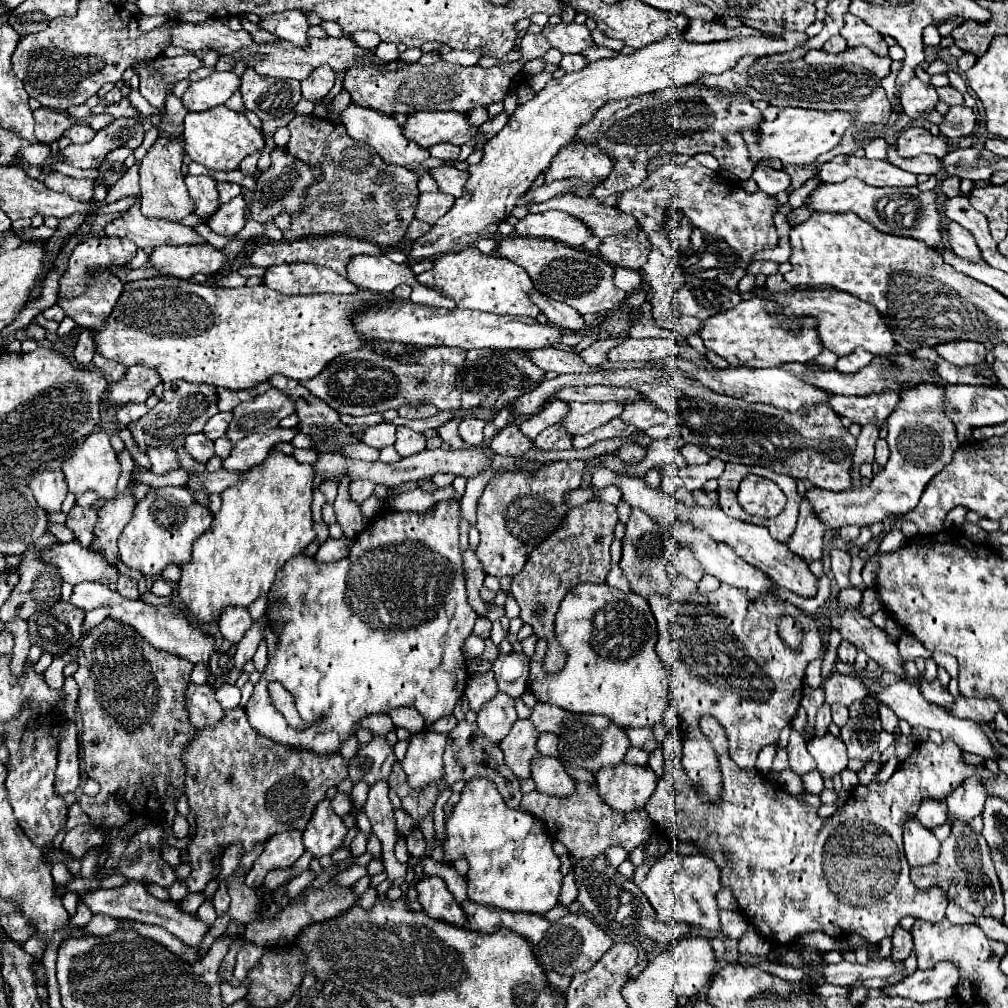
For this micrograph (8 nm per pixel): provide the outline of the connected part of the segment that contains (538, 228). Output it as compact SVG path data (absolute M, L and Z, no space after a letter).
M558 210L524 216L514 226L514 232L518 236L528 236L528 238L530 236L532 238L552 238L572 248L580 248L592 236L592 232L582 222Z

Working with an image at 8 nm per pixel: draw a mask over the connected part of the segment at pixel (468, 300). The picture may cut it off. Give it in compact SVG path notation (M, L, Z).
M466 246L460 252L442 254L440 258L436 258L434 268L418 274L416 280L426 288L440 290L446 298L452 298L458 308L532 318L540 314L540 310L528 298L528 292L532 290L532 280L526 270L518 268L514 262L508 262L502 256L482 254L476 246Z

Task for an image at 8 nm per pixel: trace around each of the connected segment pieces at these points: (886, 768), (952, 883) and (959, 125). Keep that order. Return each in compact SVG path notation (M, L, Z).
M897 757L890 758L888 762L883 764L880 771L875 774L874 780L878 783L886 782L898 768L898 764L900 764L900 761Z
M962 822L952 824L952 832L942 842L938 860L930 866L912 868L910 878L918 888L932 888L932 886L942 888L950 902L956 902L960 908L964 908L976 918L978 916L992 916L998 920L1004 918L1002 890L994 870L990 848L982 838L982 834L976 834L970 826L962 826Z
M950 106L948 114L944 116L944 122L938 128L940 128L940 134L944 134L946 138L960 140L960 138L972 136L976 124L978 124L978 120L976 120L976 114L972 108Z

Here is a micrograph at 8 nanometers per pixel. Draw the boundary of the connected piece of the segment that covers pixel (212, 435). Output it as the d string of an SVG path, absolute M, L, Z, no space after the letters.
M218 412L216 416L212 416L212 418L206 422L204 430L202 430L204 436L210 438L210 440L216 440L216 438L224 436L230 418L232 418L232 412Z

